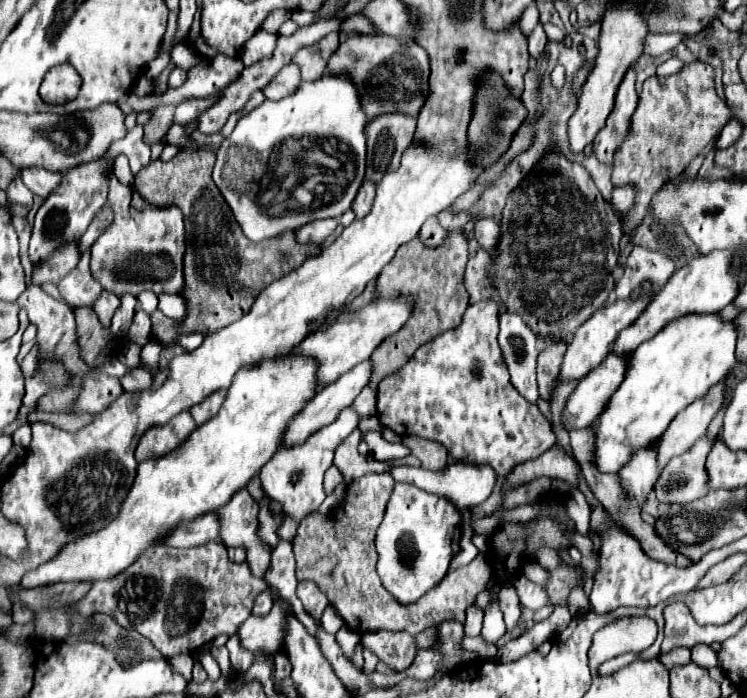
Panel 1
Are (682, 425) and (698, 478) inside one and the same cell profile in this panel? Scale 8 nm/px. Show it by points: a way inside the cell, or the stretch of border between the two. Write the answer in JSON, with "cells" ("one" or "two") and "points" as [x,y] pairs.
{"cells":"two","points":[[660,469],[663,469],[671,458],[684,454],[687,450],[690,450],[690,447],[695,442],[698,442],[702,437],[706,437]]}

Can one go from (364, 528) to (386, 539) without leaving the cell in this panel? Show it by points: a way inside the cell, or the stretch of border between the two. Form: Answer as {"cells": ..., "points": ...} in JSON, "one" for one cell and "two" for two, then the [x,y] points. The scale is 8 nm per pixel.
{"cells":"two","points":[[396,483],[387,504],[383,521],[376,531],[375,538],[378,552],[376,569],[385,590],[392,594]]}

